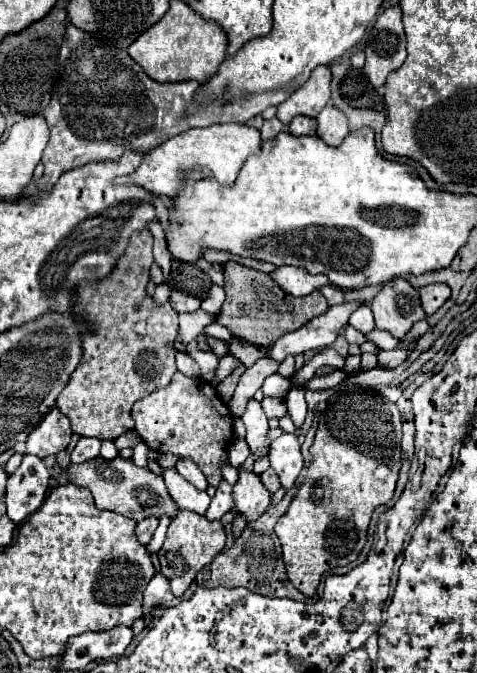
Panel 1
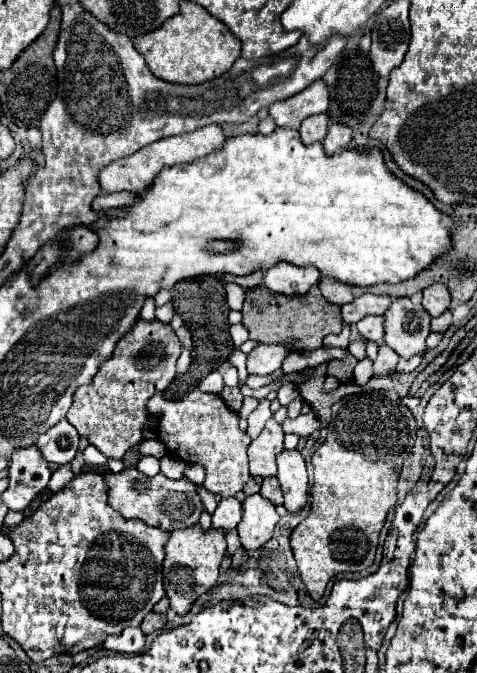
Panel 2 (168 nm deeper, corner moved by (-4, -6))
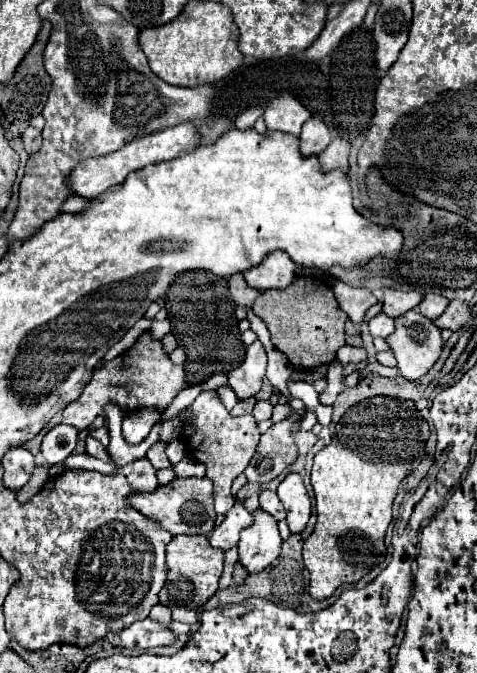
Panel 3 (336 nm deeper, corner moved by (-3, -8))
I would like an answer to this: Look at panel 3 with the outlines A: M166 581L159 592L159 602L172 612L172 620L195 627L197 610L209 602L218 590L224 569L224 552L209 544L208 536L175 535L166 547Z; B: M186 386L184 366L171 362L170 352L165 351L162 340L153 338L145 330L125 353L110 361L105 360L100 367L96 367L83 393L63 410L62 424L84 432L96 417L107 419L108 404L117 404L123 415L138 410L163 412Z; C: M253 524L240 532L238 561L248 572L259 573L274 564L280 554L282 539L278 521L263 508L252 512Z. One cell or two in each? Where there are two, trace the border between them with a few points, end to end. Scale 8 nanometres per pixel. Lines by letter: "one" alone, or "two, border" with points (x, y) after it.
A: one
B: one
C: one

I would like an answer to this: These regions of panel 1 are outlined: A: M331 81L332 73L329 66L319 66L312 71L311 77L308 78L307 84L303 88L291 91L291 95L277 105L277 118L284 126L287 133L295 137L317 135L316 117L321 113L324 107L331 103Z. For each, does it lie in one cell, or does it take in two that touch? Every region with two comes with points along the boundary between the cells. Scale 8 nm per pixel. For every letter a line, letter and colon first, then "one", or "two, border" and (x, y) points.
A: two, border (315, 118), (298, 114), (286, 127)

